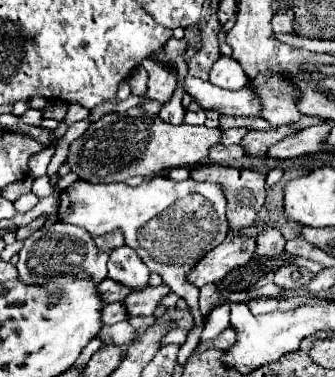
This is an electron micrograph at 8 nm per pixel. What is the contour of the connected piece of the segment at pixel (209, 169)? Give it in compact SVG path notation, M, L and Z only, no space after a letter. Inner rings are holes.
M208 164L208 166L196 166L190 170L190 178L198 182L216 182L224 190L226 198L226 218L230 224L230 230L244 230L256 222L256 214L260 212L264 198L266 198L266 188L264 188L264 174L254 172L254 170L240 170L240 168L228 168L228 166L218 166L218 164Z

